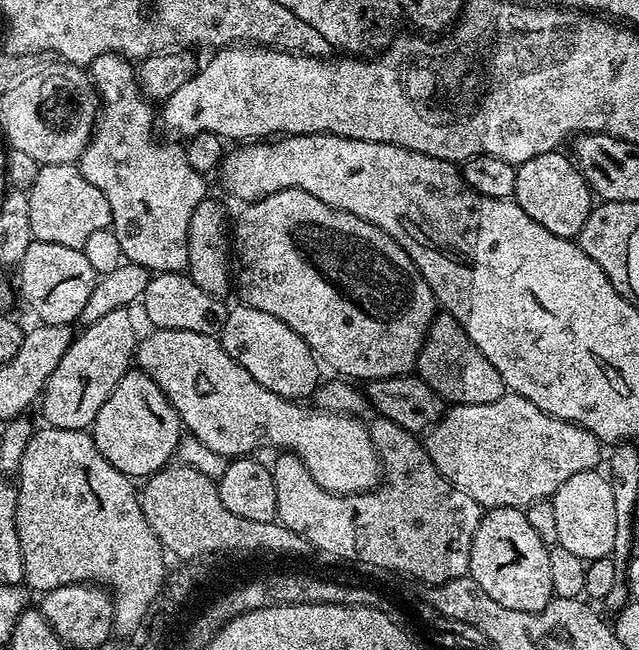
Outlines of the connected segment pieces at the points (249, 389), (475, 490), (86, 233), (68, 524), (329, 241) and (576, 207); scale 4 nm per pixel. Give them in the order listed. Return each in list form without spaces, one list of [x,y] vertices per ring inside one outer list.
[[[158,328],[149,331],[149,336],[136,346],[135,363],[139,371],[146,373],[166,394],[168,401],[180,416],[180,423],[198,442],[202,442],[214,454],[225,458],[244,458],[255,448],[265,444],[268,448],[280,448],[285,453],[298,457],[310,470],[314,482],[339,496],[354,496],[371,492],[381,483],[382,469],[380,455],[372,445],[372,434],[367,427],[359,424],[357,417],[343,412],[330,412],[319,406],[307,408],[307,403],[287,400],[250,378],[230,354],[220,345],[216,336],[194,334],[190,330],[166,330]]]
[[[506,394],[498,398],[498,402],[451,405],[440,417],[440,421],[428,429],[423,446],[430,454],[430,462],[438,466],[442,478],[462,490],[462,494],[470,494],[470,498],[474,498],[474,502],[478,502],[484,510],[527,510],[534,502],[552,498],[559,487],[574,474],[599,469],[602,464],[602,445],[594,434],[590,434],[590,430],[554,418],[538,410],[534,402],[515,394]]]
[[[42,164],[38,178],[27,189],[30,202],[30,230],[33,240],[81,249],[86,238],[103,228],[111,229],[110,202],[98,186],[86,182],[76,164]]]
[[[40,426],[26,445],[20,468],[17,498],[17,532],[24,563],[23,583],[43,594],[58,586],[95,584],[103,586],[114,597],[117,633],[132,632],[161,599],[164,590],[166,550],[150,530],[133,477],[122,474],[98,450],[87,431],[62,430]]]
[[[297,188],[278,190],[241,208],[236,228],[234,224],[234,288],[240,291],[243,303],[286,322],[310,346],[321,365],[329,364],[337,377],[367,382],[407,376],[415,369],[438,305],[436,293],[394,238]]]
[[[560,150],[547,152],[519,165],[516,169],[514,199],[530,218],[534,218],[534,222],[538,222],[538,226],[546,226],[550,234],[576,238],[582,226],[586,226],[586,218],[592,213],[594,197],[580,169],[562,153]]]

